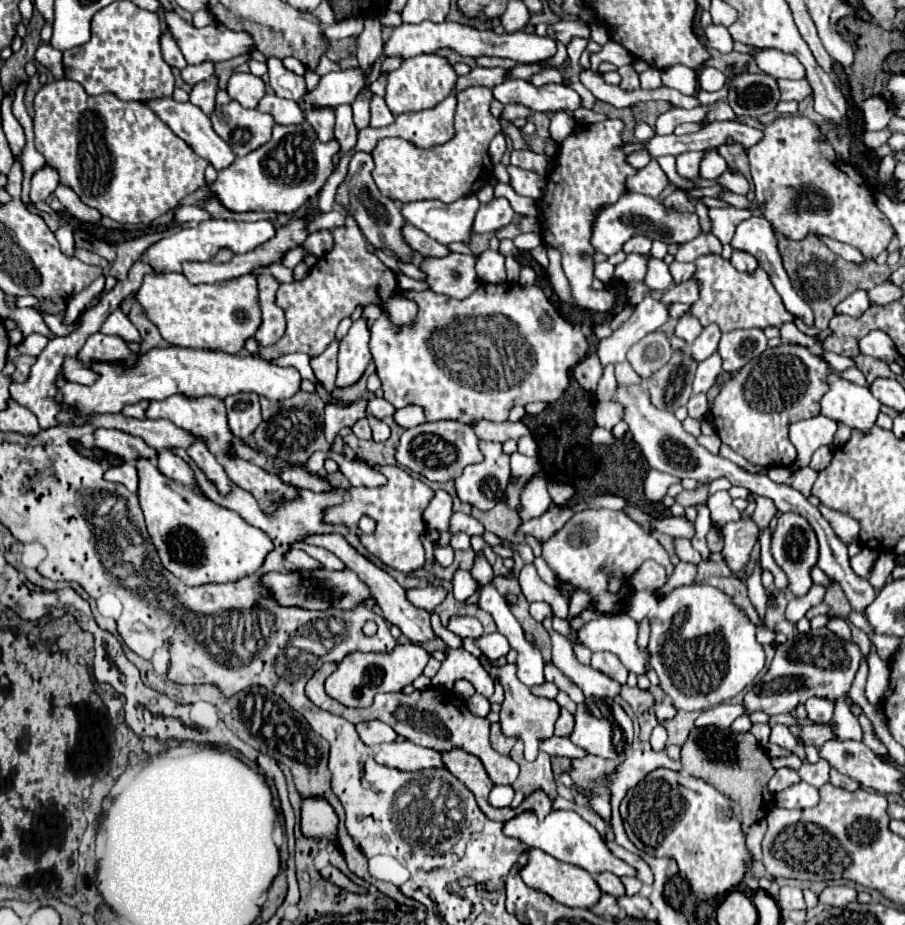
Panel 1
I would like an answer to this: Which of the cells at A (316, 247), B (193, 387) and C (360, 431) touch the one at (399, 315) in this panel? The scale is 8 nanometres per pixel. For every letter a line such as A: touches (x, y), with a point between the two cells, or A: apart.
A: touches (331, 245)
B: touches (263, 358)
C: apart

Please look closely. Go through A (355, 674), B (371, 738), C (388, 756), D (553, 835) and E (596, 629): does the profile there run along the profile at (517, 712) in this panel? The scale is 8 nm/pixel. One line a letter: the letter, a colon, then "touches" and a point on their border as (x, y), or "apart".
A: apart
B: apart
C: apart
D: apart
E: apart

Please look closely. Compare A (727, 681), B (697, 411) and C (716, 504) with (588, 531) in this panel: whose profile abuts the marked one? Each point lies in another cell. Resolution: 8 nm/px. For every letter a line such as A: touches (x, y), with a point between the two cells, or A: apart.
A: touches (628, 602)
B: apart
C: apart

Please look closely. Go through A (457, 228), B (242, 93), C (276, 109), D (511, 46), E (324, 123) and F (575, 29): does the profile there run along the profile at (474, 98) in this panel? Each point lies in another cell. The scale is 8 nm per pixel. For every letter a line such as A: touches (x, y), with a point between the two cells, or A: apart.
A: touches (438, 200)
B: apart
C: apart
D: apart
E: apart
F: apart

